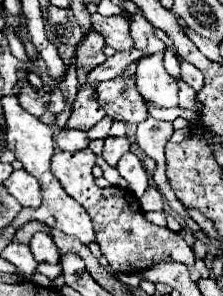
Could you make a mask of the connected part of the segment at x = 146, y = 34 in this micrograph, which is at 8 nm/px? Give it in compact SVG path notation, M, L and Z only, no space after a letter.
M132 16L132 24L130 24L130 34L134 38L134 46L138 50L142 50L146 56L148 54L158 54L164 52L164 42L156 38L150 22L144 16Z

